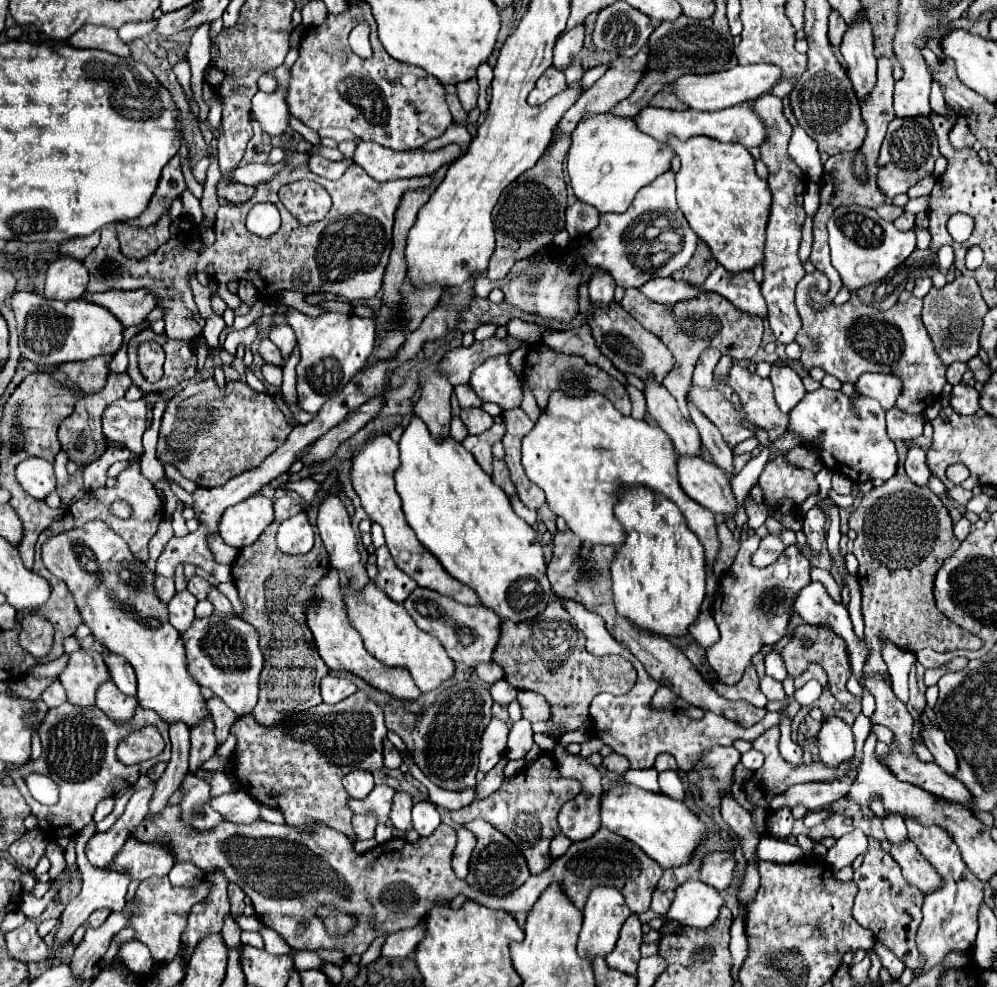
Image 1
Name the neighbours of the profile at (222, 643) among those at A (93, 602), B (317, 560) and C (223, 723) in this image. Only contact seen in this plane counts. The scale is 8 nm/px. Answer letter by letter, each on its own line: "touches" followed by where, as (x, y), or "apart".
A: touches (186, 662)
B: touches (262, 667)
C: touches (226, 704)

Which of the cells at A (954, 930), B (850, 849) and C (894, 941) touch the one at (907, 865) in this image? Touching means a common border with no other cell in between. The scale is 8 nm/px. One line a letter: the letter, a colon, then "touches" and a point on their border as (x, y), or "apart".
A: touches (930, 864)
B: apart
C: touches (903, 876)

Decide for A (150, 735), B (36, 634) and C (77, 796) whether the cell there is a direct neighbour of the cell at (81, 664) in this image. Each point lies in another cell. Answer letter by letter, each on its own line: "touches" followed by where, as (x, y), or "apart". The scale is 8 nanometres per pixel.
A: apart
B: apart
C: touches (78, 705)

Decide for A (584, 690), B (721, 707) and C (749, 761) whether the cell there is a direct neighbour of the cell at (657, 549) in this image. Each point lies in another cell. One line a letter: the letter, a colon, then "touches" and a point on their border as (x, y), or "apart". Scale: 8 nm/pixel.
A: apart
B: touches (651, 633)
C: apart

